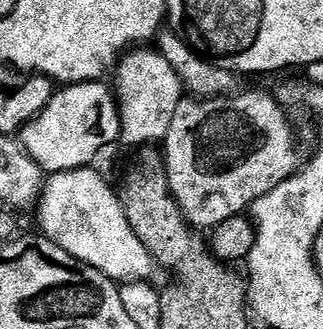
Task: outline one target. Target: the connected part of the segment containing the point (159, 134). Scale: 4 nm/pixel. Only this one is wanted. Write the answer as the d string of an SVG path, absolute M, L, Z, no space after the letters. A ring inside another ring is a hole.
M139 47L120 60L114 77L113 92L119 102L122 144L155 147L166 142L169 123L173 123L173 111L177 111L179 104L185 100L183 81L169 59L165 59L158 48Z

